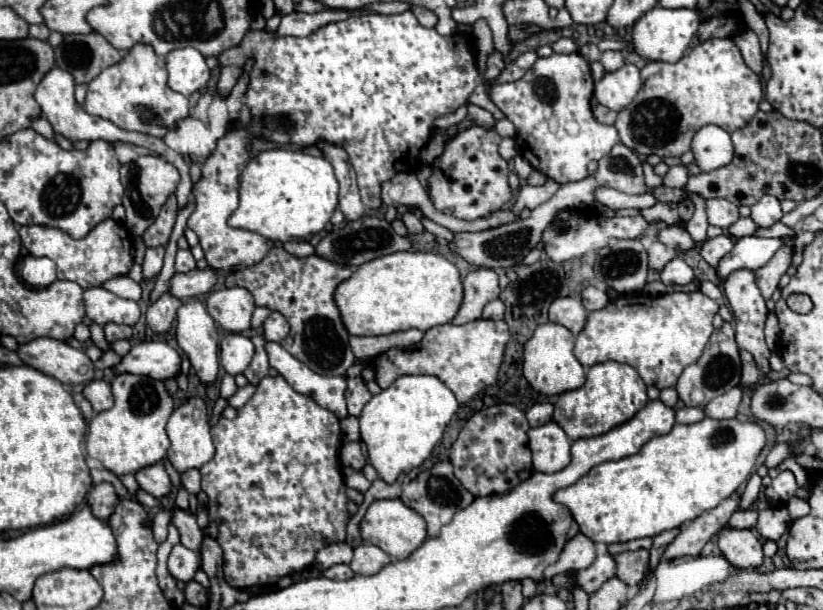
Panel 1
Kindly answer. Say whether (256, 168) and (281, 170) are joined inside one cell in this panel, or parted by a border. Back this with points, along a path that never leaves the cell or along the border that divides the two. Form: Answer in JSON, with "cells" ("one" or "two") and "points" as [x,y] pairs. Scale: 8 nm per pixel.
{"cells":"one","points":[[267,169]]}

